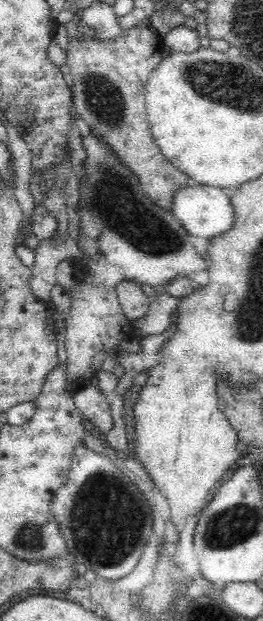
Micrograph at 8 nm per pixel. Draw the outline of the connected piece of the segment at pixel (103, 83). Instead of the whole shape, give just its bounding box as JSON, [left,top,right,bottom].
[65,23,188,211]

